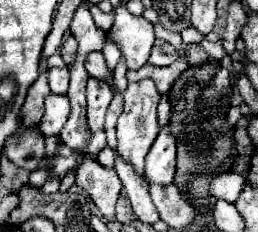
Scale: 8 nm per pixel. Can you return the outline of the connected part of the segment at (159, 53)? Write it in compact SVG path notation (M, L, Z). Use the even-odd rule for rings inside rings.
M156 39L156 43L154 43L154 47L152 47L152 55L150 55L150 63L152 65L172 65L174 61L178 59L178 55L176 55L176 49L170 45L170 43L166 43L166 41L162 41L162 39Z

